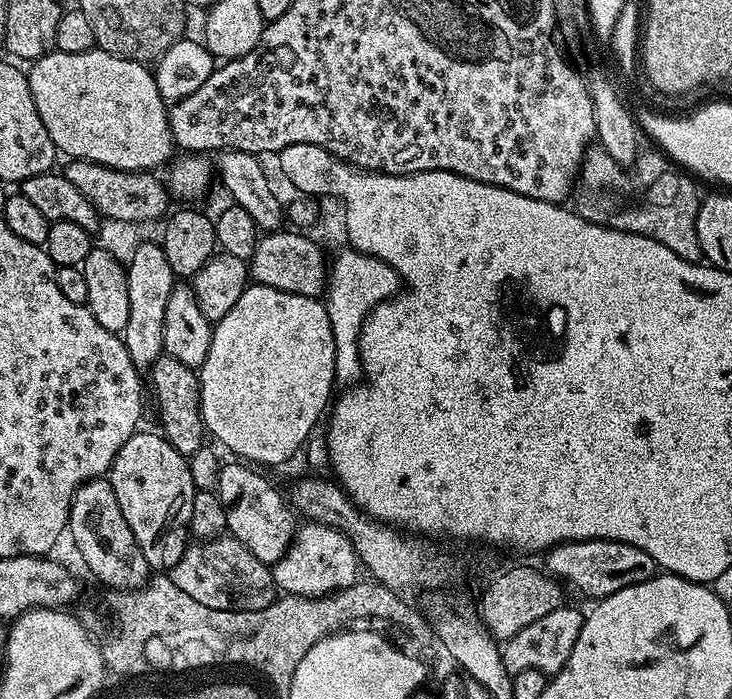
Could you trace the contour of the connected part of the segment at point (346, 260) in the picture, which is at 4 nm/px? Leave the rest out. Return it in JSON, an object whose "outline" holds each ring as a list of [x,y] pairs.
{"outline":[[[355,250],[347,251],[338,253],[336,261],[327,269],[326,295],[322,300],[330,318],[330,330],[334,330],[335,379],[344,386],[359,381],[362,376],[359,343],[364,320],[372,312],[373,306],[395,296],[402,284],[400,275],[379,257]]]}

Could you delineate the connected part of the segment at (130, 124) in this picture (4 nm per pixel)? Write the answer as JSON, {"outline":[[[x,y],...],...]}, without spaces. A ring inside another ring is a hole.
{"outline":[[[94,47],[78,54],[53,50],[47,56],[41,56],[39,60],[35,61],[26,72],[30,94],[34,98],[34,106],[38,106],[38,118],[42,118],[42,126],[46,126],[46,134],[50,134],[57,153],[64,155],[65,152],[65,157],[74,160],[98,162],[99,164],[105,164],[111,168],[126,170],[127,172],[146,172],[156,170],[159,164],[165,163],[164,165],[167,165],[174,156],[174,141],[170,130],[170,122],[168,121],[169,105],[167,103],[164,104],[164,96],[160,93],[160,84],[152,77],[152,72],[148,67],[147,63],[128,59],[124,56],[115,56],[99,47]]]}

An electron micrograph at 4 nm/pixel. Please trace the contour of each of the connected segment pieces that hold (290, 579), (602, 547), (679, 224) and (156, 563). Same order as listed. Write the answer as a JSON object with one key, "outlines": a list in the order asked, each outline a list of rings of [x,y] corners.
{"outlines":[[[[301,523],[297,527],[292,545],[288,547],[284,557],[271,565],[272,577],[281,593],[291,596],[329,596],[331,592],[357,583],[356,551],[347,535],[339,527],[329,524]]],[[[568,540],[565,544],[555,544],[547,549],[544,558],[543,567],[548,575],[556,577],[571,591],[573,588],[584,596],[592,596],[591,598],[609,596],[628,584],[648,580],[658,572],[654,558],[650,558],[646,550],[638,550],[638,546],[613,540]]],[[[601,146],[589,147],[584,153],[584,161],[580,164],[580,175],[574,185],[574,210],[582,218],[595,224],[604,224],[607,228],[617,228],[623,232],[633,232],[654,238],[662,242],[670,250],[687,260],[699,261],[702,253],[698,242],[698,210],[702,199],[701,193],[696,193],[697,181],[675,161],[669,159],[664,152],[641,151],[630,166],[615,160]]],[[[138,430],[125,442],[122,450],[118,450],[106,478],[112,483],[112,489],[118,498],[118,506],[122,506],[122,518],[126,518],[130,534],[134,534],[134,542],[138,542],[142,558],[146,558],[149,569],[164,574],[176,565],[178,558],[182,558],[185,548],[190,543],[190,514],[194,510],[198,485],[192,477],[191,470],[188,469],[189,457],[174,450],[174,446],[170,446],[168,439],[159,431],[144,431]]]]}

